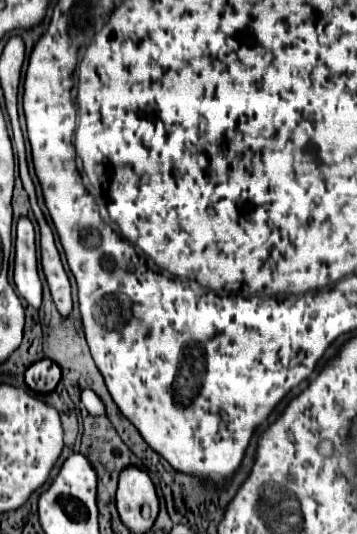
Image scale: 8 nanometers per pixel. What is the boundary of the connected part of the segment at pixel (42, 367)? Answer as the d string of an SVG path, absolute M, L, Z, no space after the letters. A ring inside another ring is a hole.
M48 358L32 364L26 370L26 386L36 394L48 394L60 382L60 368Z

